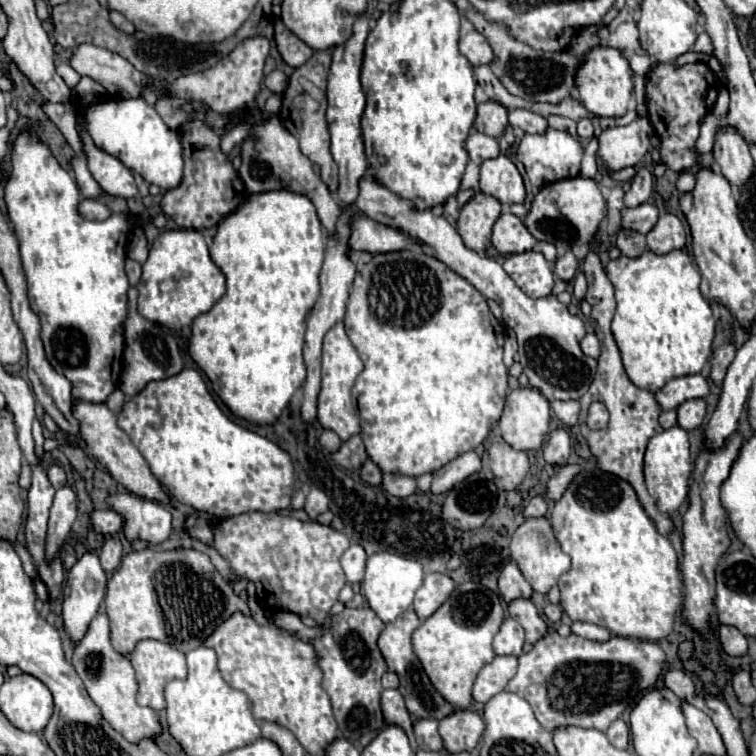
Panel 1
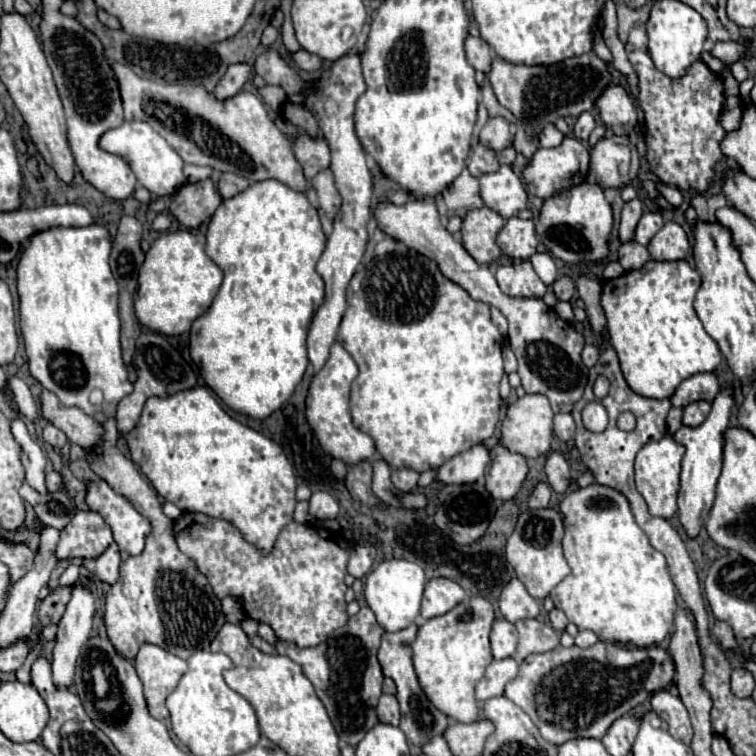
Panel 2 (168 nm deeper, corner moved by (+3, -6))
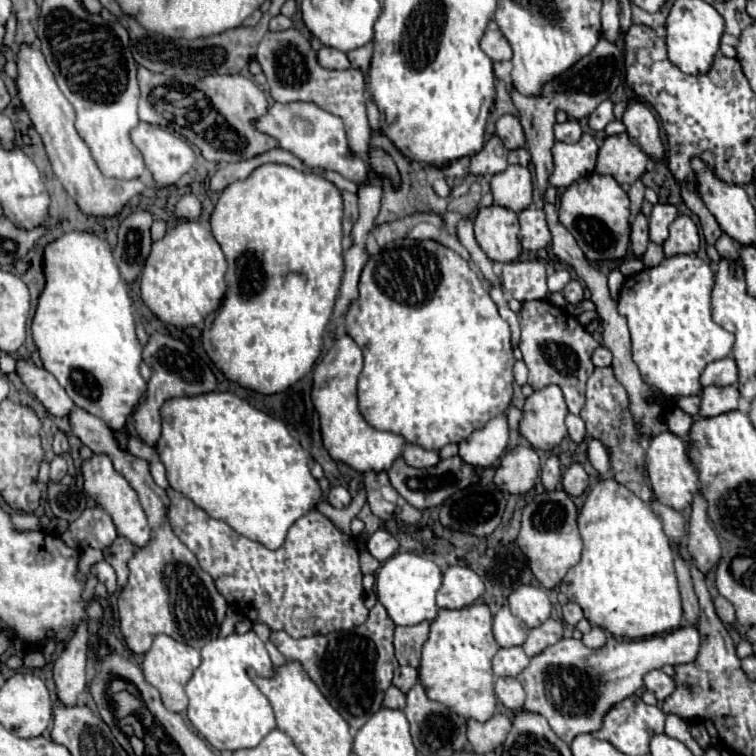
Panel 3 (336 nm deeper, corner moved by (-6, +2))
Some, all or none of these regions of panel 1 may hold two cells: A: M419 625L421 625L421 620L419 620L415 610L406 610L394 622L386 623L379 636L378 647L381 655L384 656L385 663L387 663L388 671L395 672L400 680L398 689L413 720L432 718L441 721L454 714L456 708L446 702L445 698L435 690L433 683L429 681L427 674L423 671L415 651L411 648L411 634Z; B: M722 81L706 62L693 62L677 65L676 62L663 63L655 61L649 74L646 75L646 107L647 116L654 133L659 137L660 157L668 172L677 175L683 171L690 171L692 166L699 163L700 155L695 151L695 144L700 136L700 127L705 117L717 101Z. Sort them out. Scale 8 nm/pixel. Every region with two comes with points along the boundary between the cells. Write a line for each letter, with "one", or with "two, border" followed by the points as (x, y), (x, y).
A: one
B: one

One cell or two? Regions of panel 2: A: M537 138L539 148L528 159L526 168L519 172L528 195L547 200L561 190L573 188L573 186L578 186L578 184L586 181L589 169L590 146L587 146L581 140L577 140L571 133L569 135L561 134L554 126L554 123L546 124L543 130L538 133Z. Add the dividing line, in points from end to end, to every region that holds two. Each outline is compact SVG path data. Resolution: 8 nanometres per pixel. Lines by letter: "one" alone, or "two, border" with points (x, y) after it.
A: two, border (565, 135), (553, 147), (539, 147)

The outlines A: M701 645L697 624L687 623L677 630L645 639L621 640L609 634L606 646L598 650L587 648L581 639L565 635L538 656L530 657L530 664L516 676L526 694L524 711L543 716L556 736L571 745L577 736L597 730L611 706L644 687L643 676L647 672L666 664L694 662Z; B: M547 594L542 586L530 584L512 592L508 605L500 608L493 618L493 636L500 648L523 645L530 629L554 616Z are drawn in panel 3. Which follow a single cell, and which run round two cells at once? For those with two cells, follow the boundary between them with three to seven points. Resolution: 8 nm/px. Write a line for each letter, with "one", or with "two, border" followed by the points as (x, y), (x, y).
A: one
B: two, border (508, 605), (509, 610), (530, 628)

